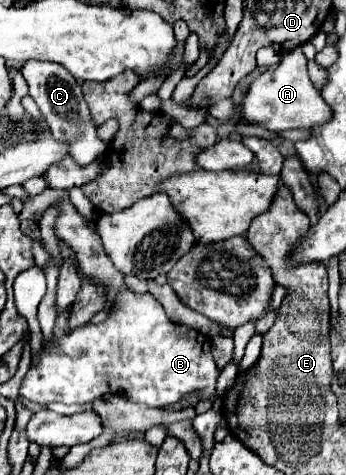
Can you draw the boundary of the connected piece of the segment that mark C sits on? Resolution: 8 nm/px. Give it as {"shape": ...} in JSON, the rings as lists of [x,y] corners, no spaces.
{"shape":[[[29,60],[19,68],[21,76],[25,78],[29,86],[29,96],[33,96],[35,104],[39,106],[45,122],[49,124],[49,130],[55,140],[69,142],[69,156],[79,164],[87,166],[103,156],[105,142],[97,136],[97,126],[91,120],[91,112],[87,102],[83,100],[81,86],[77,80],[59,64],[41,62],[41,60]]]}

